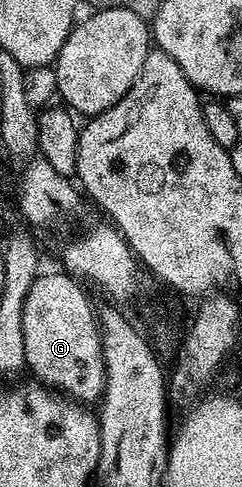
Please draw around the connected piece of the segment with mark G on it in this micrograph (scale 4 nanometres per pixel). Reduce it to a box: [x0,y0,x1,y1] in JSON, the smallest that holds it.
[22,271,106,402]

